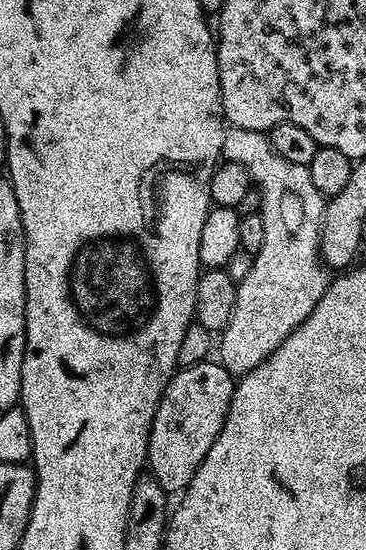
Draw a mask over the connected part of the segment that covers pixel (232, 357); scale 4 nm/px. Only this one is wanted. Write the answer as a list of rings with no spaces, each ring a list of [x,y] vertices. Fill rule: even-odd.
[[[242,128],[229,129],[228,135],[224,138],[222,155],[229,163],[244,165],[251,181],[256,185],[256,192],[262,195],[260,215],[264,222],[264,246],[260,246],[260,250],[256,253],[248,278],[237,284],[236,306],[232,310],[232,318],[228,322],[226,331],[220,336],[220,348],[222,344],[220,362],[229,370],[231,376],[241,378],[265,362],[305,322],[308,314],[312,314],[312,310],[326,293],[327,269],[320,259],[320,229],[324,198],[318,193],[316,186],[312,186],[312,174],[307,165],[288,162],[284,156],[275,152],[269,141],[250,135]]]

